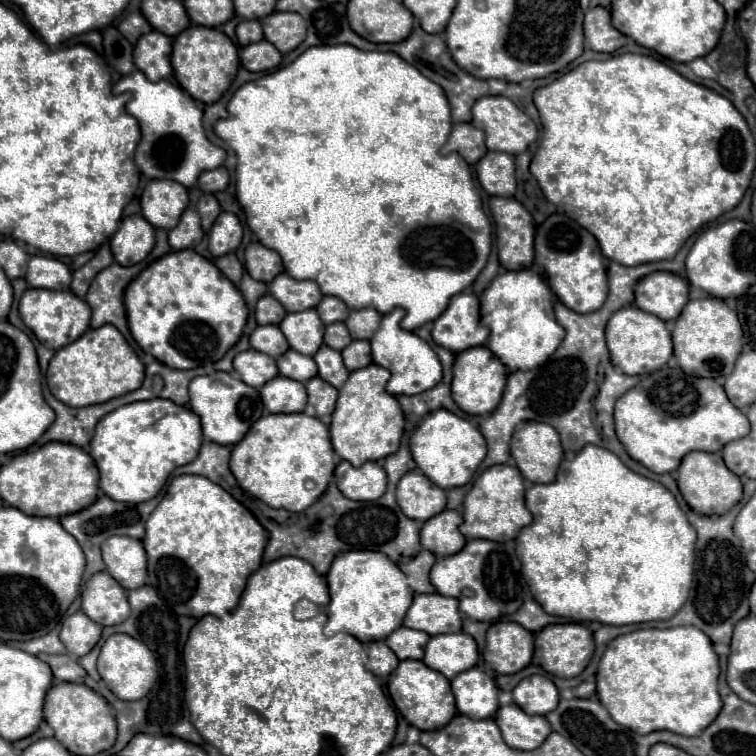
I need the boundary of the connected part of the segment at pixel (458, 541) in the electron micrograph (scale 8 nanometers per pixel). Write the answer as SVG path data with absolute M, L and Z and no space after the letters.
M448 509L428 519L420 531L420 541L424 549L432 551L436 557L448 557L458 553L466 545L464 535L458 531L460 523L462 515Z

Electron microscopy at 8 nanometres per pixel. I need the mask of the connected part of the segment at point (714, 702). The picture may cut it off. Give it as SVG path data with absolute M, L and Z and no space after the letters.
M698 627L638 629L616 637L606 647L596 673L598 699L612 719L630 731L652 733L666 729L696 737L722 709L718 675L718 655L708 635Z

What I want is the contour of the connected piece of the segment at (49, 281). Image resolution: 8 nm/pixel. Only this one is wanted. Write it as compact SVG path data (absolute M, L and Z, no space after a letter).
M36 255L28 263L26 281L30 287L68 289L72 281L72 273L57 257Z

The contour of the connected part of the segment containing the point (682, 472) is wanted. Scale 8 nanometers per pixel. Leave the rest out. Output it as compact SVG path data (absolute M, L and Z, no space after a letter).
M690 451L682 465L678 467L678 487L686 503L702 515L722 515L730 511L742 499L742 483L736 473L732 473L720 453L706 453L706 451Z

